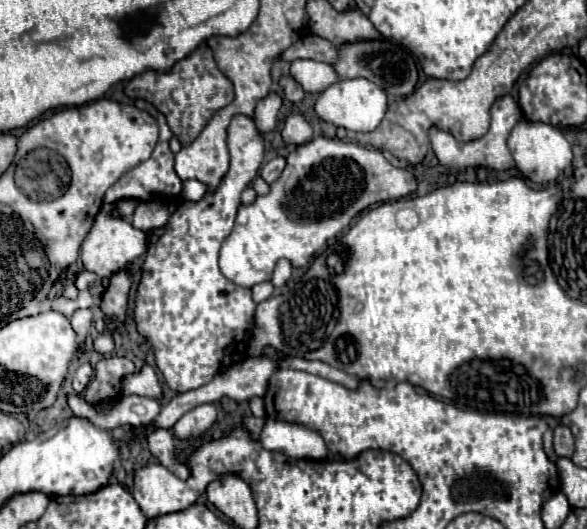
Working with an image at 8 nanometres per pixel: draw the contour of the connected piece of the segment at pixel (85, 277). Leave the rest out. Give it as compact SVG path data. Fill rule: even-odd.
M84 270L84 272L80 272L78 278L76 278L76 286L78 286L78 290L88 290L90 284L92 284L92 282L98 282L98 280L100 280L100 278L98 278L94 272Z

